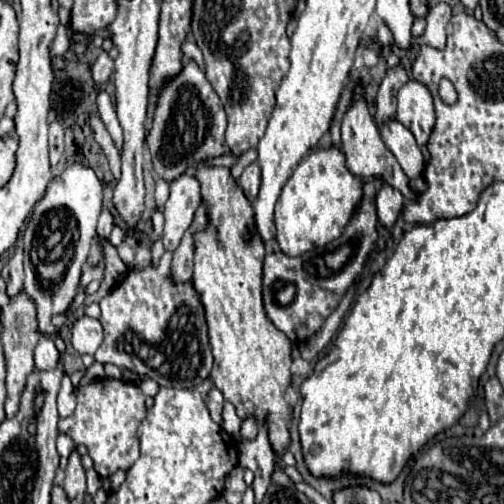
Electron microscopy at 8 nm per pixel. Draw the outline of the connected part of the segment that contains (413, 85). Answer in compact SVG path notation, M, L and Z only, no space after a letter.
M410 80L400 88L396 120L414 134L418 146L428 144L434 130L434 104L424 84Z

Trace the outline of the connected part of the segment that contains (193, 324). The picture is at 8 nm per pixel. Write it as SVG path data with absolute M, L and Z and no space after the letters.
M164 252L158 268L130 272L116 290L100 300L104 342L94 360L148 376L160 386L190 388L210 376L212 352L198 294L190 282L174 284L170 280L170 264L172 252Z

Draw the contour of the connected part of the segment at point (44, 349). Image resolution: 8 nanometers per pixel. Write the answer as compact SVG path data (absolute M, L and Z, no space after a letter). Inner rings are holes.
M42 336L36 350L34 350L34 362L38 370L54 370L60 360L60 350L56 348L52 338Z

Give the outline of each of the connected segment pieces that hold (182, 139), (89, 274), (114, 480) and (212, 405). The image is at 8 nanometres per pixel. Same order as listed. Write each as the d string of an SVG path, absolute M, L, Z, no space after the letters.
M186 60L184 70L160 90L158 104L152 112L152 128L148 130L146 144L152 154L154 172L172 182L188 166L194 166L200 160L230 154L230 148L224 142L224 132L226 112L218 94L212 90L198 64L194 60Z
M85 263L82 268L81 284L85 286L92 280L102 280L102 268L104 268L104 266L90 267Z
M119 470L115 474L113 474L110 478L103 480L103 489L107 492L112 492L117 490L120 485L126 479L126 472Z
M212 386L210 394L208 394L208 398L206 398L206 404L208 404L208 410L210 410L212 420L218 422L218 424L222 424L222 402L224 402L222 392L220 392L216 386Z

